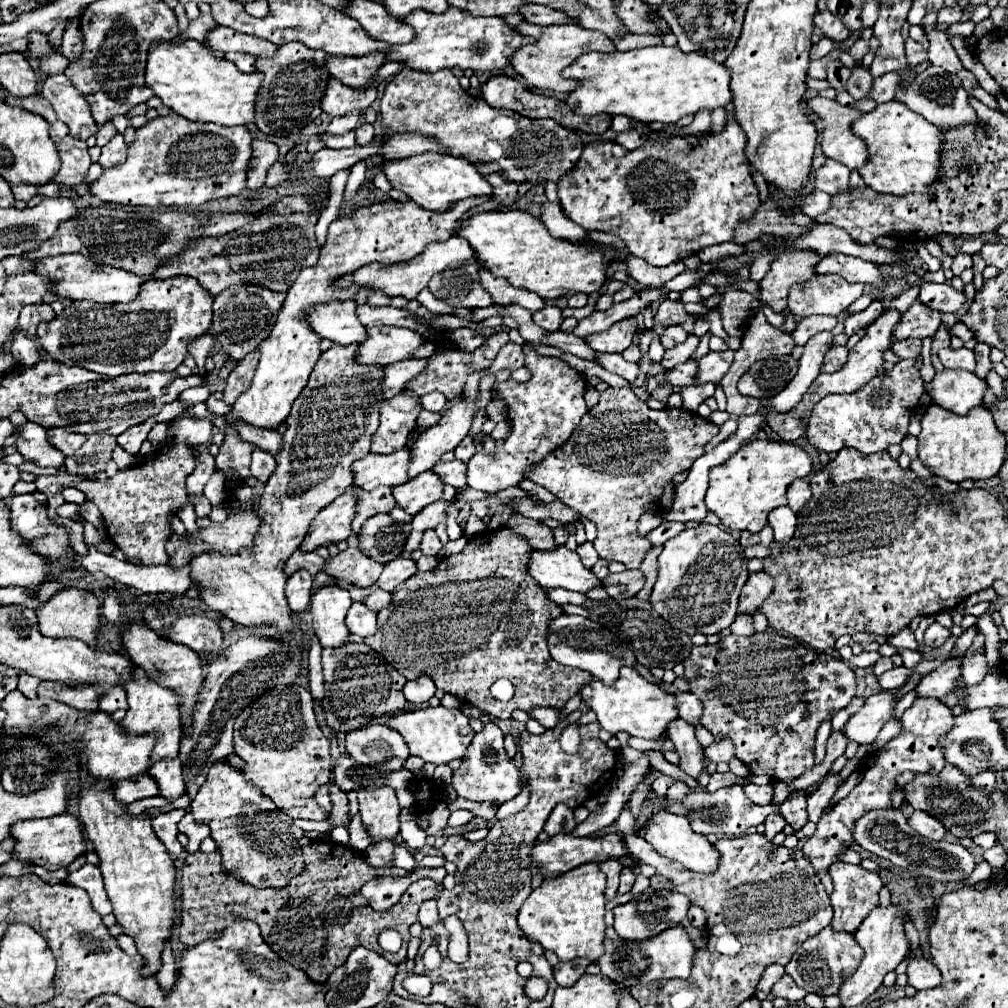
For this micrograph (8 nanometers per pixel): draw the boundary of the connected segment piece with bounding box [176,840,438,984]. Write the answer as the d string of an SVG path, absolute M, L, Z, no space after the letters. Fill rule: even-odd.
M312 840L302 846L302 854L312 854L304 864L304 870L292 878L292 882L280 890L276 888L260 888L248 886L240 882L236 874L226 872L222 868L220 850L206 854L194 852L188 854L182 866L180 876L180 922L176 926L178 938L184 946L194 946L206 940L212 932L222 930L228 922L236 918L252 920L260 926L264 942L288 964L302 968L310 980L322 984L334 972L334 968L342 966L348 954L364 946L388 958L392 964L400 964L406 958L406 948L410 942L410 926L418 922L418 910L422 902L436 896L436 884L432 880L418 880L402 894L400 902L386 912L376 912L370 906L358 906L358 902L366 902L360 896L360 888L364 882L376 876L390 876L394 870L396 876L408 876L408 870L396 868L374 868L356 850L342 846L334 840ZM386 928L394 928L402 934L402 948L398 954L384 952L378 946L378 934Z

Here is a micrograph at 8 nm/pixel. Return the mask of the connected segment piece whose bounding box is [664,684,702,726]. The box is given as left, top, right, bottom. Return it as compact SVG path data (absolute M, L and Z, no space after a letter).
M664 684L664 686L666 686L666 690L676 692L680 718L682 718L682 720L688 720L688 724L692 724L692 726L702 726L702 724L700 724L700 718L702 718L702 702L700 702L696 696L692 696L690 692L672 690L672 684Z

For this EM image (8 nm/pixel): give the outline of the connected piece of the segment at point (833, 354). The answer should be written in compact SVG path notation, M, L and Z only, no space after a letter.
M832 346L828 352L826 352L826 358L824 358L824 364L822 364L822 372L836 372L844 366L844 362L848 360L848 348L846 346Z

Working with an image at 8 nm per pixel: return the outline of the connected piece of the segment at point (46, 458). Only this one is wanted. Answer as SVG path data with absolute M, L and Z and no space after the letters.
M26 422L22 428L22 438L16 440L16 448L18 452L28 460L28 462L36 462L38 466L54 466L60 468L64 464L64 454L60 454L60 450L56 450L56 446L52 446L46 440L46 430L42 426L36 426L34 422Z

